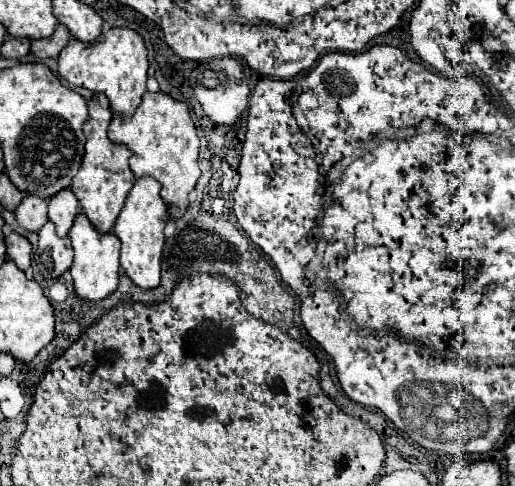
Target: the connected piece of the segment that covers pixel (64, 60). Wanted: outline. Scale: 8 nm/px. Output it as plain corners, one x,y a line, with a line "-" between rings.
110,29
90,45
70,39
58,55
58,75
64,81
86,87
92,93
104,93
110,101
110,111
122,117
130,117
140,105
140,99
146,93
146,71
146,47
142,37
132,29

